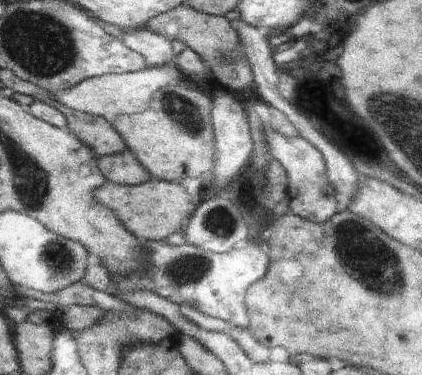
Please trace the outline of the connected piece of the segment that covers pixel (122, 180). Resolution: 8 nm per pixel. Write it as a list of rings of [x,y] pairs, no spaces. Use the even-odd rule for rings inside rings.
[[[129,148],[118,154],[100,156],[97,158],[97,165],[106,181],[118,184],[139,185],[152,178]]]

